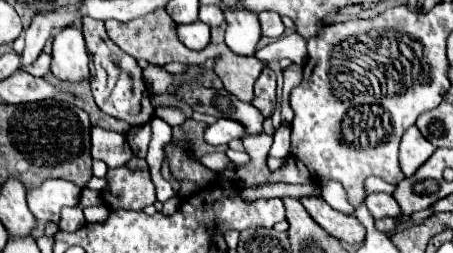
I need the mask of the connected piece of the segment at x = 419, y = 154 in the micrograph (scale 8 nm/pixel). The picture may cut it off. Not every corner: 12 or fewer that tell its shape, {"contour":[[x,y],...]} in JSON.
{"contour":[[418,127],[400,143],[400,167],[412,177],[434,153]]}

